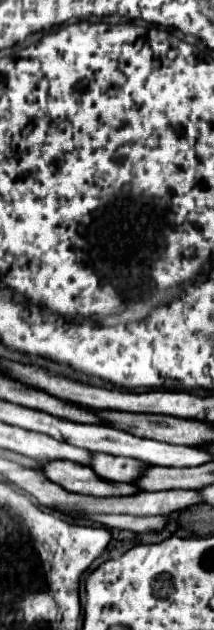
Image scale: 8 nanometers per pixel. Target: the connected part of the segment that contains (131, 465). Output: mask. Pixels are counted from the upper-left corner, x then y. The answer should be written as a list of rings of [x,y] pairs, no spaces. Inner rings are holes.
[[[90,453],[90,467],[102,479],[132,483],[134,477],[138,477],[138,473],[142,473],[146,463],[128,459],[128,457],[112,457],[106,453]]]

